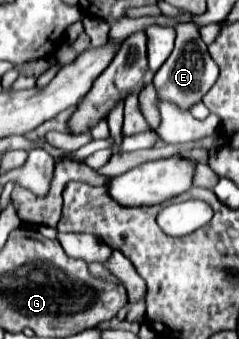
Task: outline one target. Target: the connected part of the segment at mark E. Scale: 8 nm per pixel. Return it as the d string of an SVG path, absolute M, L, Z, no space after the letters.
M177 24L175 30L177 30L175 48L173 48L171 56L165 60L165 64L159 68L159 72L155 74L153 84L155 84L159 100L173 102L181 110L191 110L197 102L201 102L203 94L219 78L219 66L211 58L209 50L207 50L207 44L201 40L199 26L195 26L195 24Z

